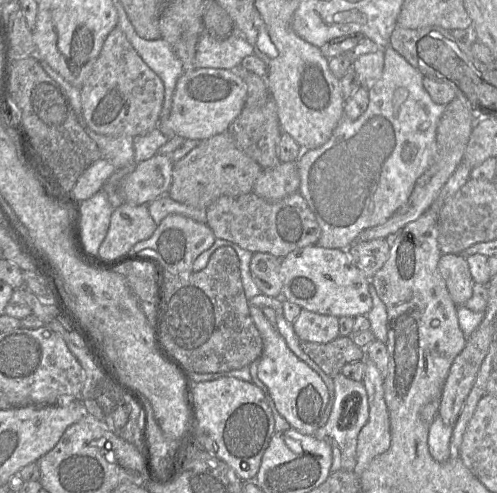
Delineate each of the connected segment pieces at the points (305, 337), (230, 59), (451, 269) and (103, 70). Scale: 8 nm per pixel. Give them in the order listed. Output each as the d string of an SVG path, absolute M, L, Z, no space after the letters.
M301 309L292 326L301 341L325 344L340 336L338 317L306 309Z
M235 29L223 40L216 39L203 30L196 47L193 66L237 70L242 60L249 55L254 55L253 47Z
M442 254L438 270L453 302L457 306L464 305L472 296L475 283L466 258L460 254Z
M116 26L106 37L93 70L81 87L82 115L87 126L98 134L135 138L158 126L164 94L161 78L145 64Z

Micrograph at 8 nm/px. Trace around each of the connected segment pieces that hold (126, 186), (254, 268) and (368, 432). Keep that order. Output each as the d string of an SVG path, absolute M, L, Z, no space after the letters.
M155 154L135 164L135 169L121 182L123 203L148 205L169 191L173 162L167 155Z
M253 253L250 261L250 273L262 294L281 298L280 266L282 258L269 253Z
M367 358L362 382L368 395L369 418L357 437L356 465L353 472L358 477L376 456L386 452L391 445L390 419L384 398L384 379L375 363Z

